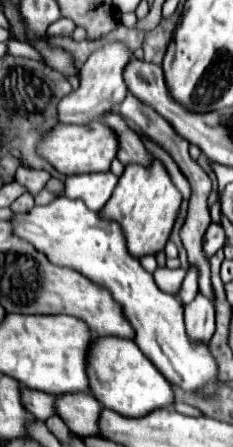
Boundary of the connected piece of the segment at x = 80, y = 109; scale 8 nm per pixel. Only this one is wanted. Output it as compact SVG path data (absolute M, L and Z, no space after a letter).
M108 42L86 60L82 70L80 88L70 92L60 104L58 104L58 118L66 124L88 124L90 120L100 120L106 114L110 114L118 102L124 100L128 94L126 82L122 80L122 70L126 70L126 64L132 60L132 50L124 42Z

